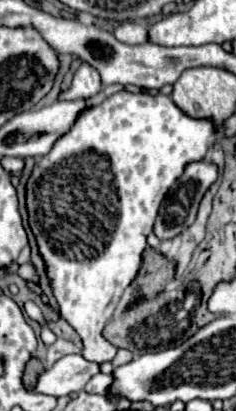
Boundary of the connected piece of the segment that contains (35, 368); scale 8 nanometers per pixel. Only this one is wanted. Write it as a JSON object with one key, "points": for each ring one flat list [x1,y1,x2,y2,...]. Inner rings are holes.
{"points":[[31,359,29,363,27,363,27,367,25,367,25,375,23,375,23,385,27,387,27,391,33,391,35,389,35,383,37,383,37,379,39,379,39,375,45,371,45,367,43,367,43,363,39,361,39,359]]}

